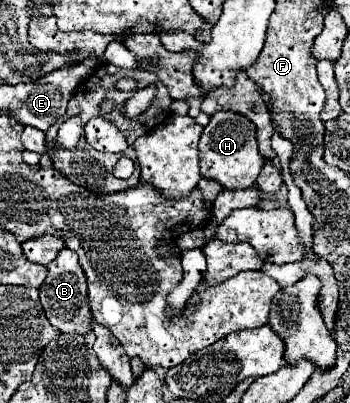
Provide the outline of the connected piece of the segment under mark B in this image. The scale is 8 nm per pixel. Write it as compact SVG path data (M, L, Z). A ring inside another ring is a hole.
M64 248L54 262L48 266L48 276L44 284L40 286L40 302L46 312L48 322L60 330L70 334L88 334L92 330L90 326L90 304L88 304L88 288L86 288L86 276L78 264L78 254Z

